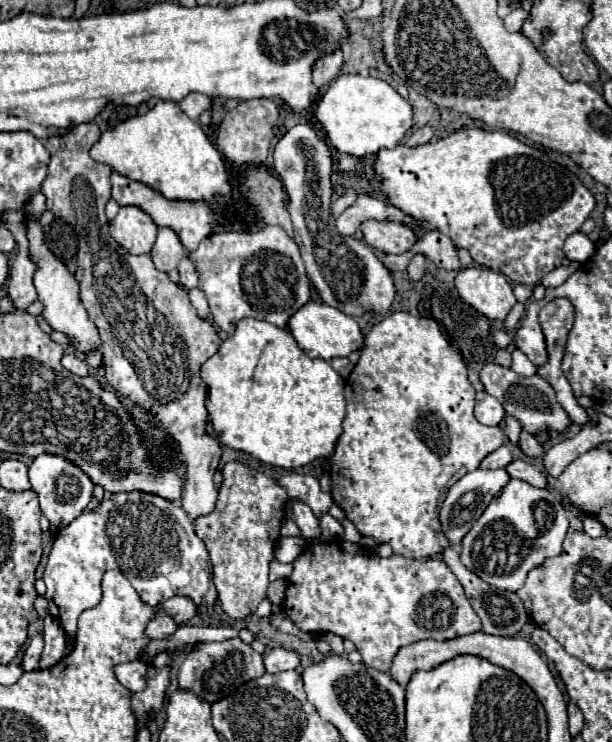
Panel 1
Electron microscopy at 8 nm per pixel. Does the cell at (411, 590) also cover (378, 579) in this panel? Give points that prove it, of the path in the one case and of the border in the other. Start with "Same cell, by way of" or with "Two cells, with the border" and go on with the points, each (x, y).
Same cell, by way of (403, 597)

